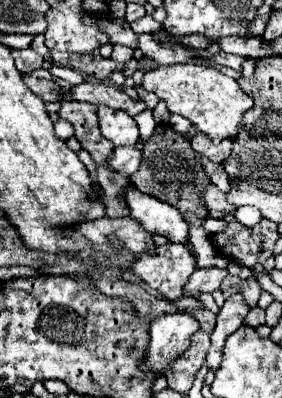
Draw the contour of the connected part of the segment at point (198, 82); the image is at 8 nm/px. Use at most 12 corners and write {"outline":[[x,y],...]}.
{"outline":[[206,64],[158,66],[142,86],[212,140],[254,100]]}

